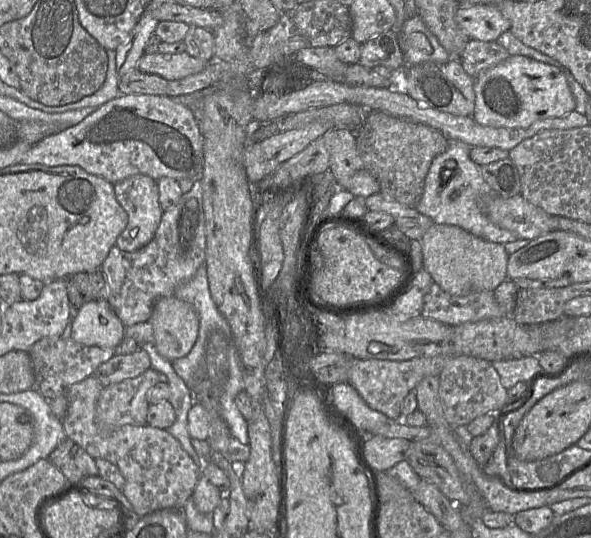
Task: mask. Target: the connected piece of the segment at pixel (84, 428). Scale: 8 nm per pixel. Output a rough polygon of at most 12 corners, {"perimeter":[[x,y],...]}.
{"perimeter":[[94,375],[65,388],[66,436],[119,468],[140,517],[181,509],[198,465],[167,429],[103,430]]}

